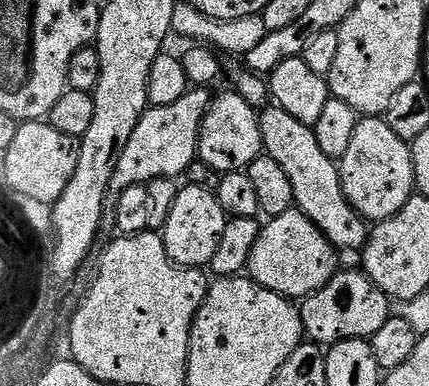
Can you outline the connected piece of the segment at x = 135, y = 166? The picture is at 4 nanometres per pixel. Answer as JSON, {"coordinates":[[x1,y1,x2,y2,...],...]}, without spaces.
{"coordinates":[[191,88,172,104,150,106,144,111,124,152,120,152,116,172,112,172,111,199,117,200,124,188,144,186,157,178,181,179,181,174,198,158,200,128,212,101,210,93,206,88]]}

